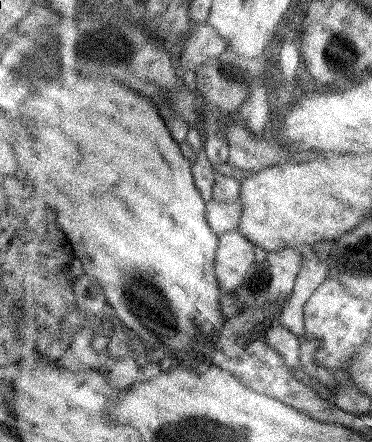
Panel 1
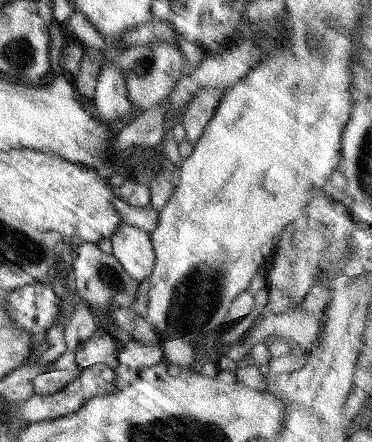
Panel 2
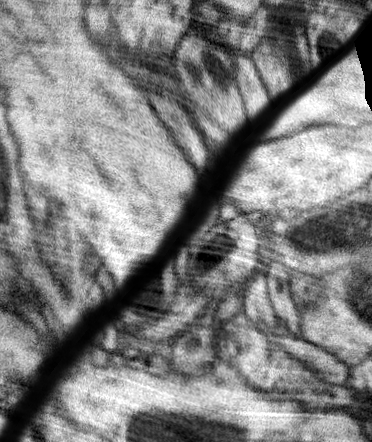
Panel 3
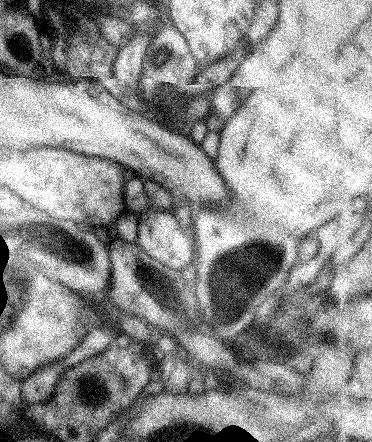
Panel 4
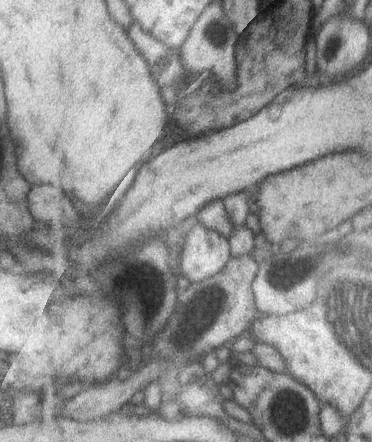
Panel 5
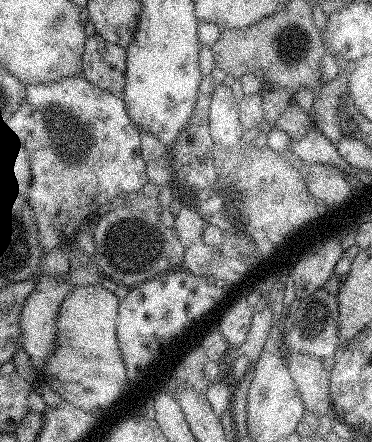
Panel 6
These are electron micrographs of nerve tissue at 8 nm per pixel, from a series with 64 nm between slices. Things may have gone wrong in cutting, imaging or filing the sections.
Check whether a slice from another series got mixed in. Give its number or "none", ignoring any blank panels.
6

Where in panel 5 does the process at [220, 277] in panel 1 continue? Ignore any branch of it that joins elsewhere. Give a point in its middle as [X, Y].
[203, 252]

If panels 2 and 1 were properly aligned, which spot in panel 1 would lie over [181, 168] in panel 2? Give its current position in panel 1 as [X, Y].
[189, 166]

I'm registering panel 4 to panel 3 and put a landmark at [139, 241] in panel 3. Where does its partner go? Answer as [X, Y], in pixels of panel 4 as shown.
[273, 225]

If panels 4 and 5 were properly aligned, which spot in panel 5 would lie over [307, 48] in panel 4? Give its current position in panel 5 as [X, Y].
[70, 24]

